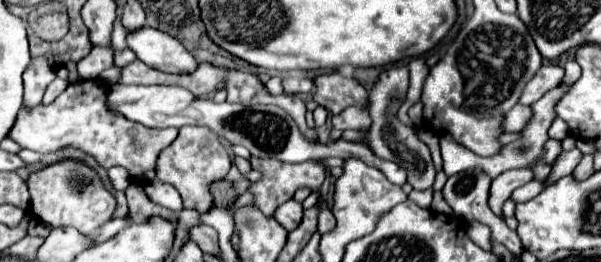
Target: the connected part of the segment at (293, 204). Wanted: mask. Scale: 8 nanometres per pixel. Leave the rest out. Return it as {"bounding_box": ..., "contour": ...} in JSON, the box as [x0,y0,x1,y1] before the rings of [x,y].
{"bounding_box":[273,201,303,231],"contour":[[[287,201],[287,203],[283,203],[283,205],[279,205],[279,209],[275,211],[275,215],[273,215],[287,231],[293,231],[299,223],[301,223],[301,217],[303,217],[303,207],[301,207],[301,203],[297,203],[297,201]]]}

